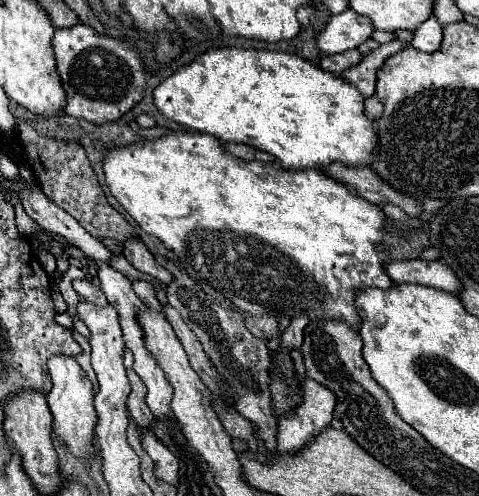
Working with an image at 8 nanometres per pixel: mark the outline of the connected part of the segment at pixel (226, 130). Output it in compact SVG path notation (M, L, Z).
M215 48L209 50L201 56L197 56L189 66L179 68L175 74L171 74L165 82L161 82L155 88L155 106L171 120L187 126L189 130L195 132L203 132L203 134L211 134L221 142L237 142L237 144L247 144L251 148L269 152L273 156L277 156L277 160L281 162L283 168L295 168L295 170L307 170L307 168L315 168L315 170L325 170L325 166L333 164L333 162L341 162L345 166L369 166L371 164L371 156L377 152L377 132L373 126L373 118L369 118L365 114L365 98L363 94L347 80L343 80L341 76L321 70L317 64L295 56L295 54L287 54L287 52L271 52L271 50L241 50L241 48Z

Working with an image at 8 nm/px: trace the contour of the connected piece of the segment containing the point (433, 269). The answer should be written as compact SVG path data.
M393 260L387 264L387 272L397 284L421 284L451 294L457 294L463 288L457 274L439 260Z

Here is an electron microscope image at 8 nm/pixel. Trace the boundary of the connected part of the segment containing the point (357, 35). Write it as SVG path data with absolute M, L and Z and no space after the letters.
M345 10L337 16L331 16L323 32L317 36L317 46L325 54L337 54L351 48L357 48L373 34L373 24L367 16L361 16L353 10Z

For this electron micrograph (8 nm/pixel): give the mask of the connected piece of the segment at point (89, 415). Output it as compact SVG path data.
M53 356L49 360L49 374L53 380L53 388L47 396L49 410L53 414L53 436L77 458L91 460L99 450L93 446L93 432L97 426L97 410L93 404L93 384L89 382L83 368L75 362L75 358Z

